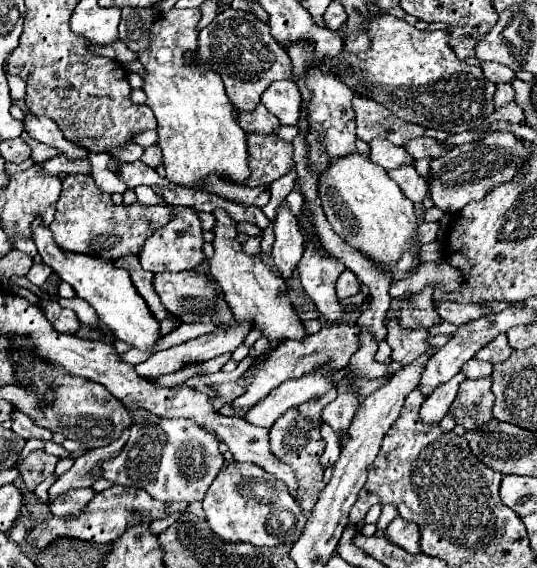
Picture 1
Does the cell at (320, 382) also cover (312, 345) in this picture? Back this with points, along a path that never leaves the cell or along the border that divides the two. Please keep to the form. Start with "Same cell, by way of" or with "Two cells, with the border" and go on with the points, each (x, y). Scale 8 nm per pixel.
Two cells, with the border (248, 408), (263, 401), (272, 392), (272, 389), (275, 389), (284, 381), (307, 376), (308, 373), (318, 371), (321, 367), (337, 370)

